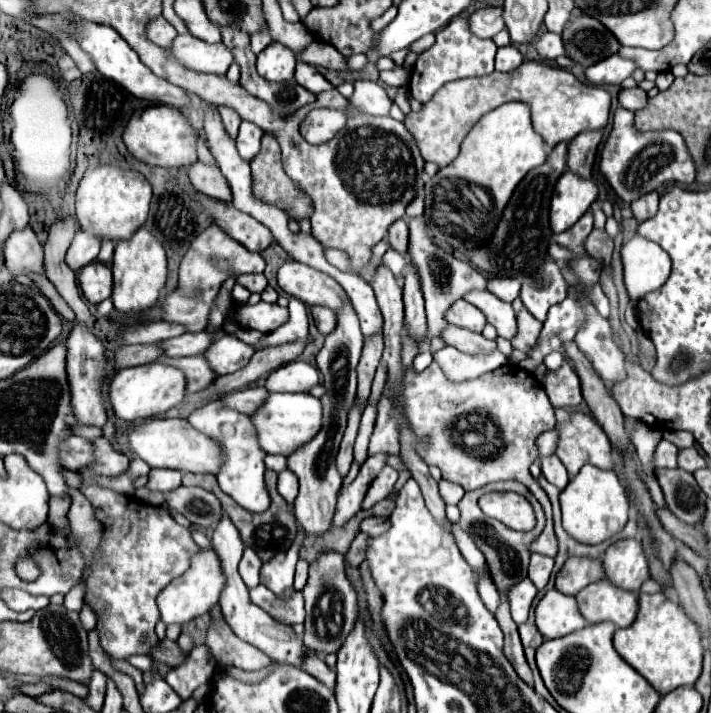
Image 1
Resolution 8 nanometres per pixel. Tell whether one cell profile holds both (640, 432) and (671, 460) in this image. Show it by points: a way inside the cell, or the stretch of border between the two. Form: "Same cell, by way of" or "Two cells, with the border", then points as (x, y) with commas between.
Two cells, with the border (656, 468), (653, 462), (654, 452), (657, 448), (657, 445), (659, 444), (659, 441), (662, 441), (662, 438)

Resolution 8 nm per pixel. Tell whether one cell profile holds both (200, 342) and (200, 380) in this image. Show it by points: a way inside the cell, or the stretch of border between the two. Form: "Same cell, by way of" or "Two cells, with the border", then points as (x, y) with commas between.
Two cells, with the border (164, 354), (167, 355), (167, 357), (172, 358), (204, 354)

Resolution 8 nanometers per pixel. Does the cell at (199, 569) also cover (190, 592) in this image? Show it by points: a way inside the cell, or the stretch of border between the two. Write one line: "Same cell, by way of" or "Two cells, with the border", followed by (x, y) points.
Same cell, by way of (202, 583)

